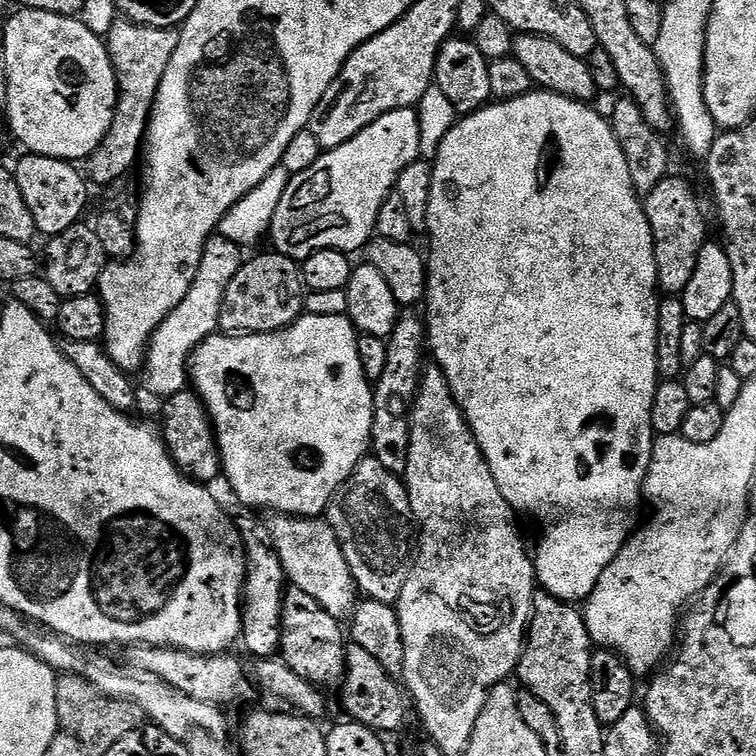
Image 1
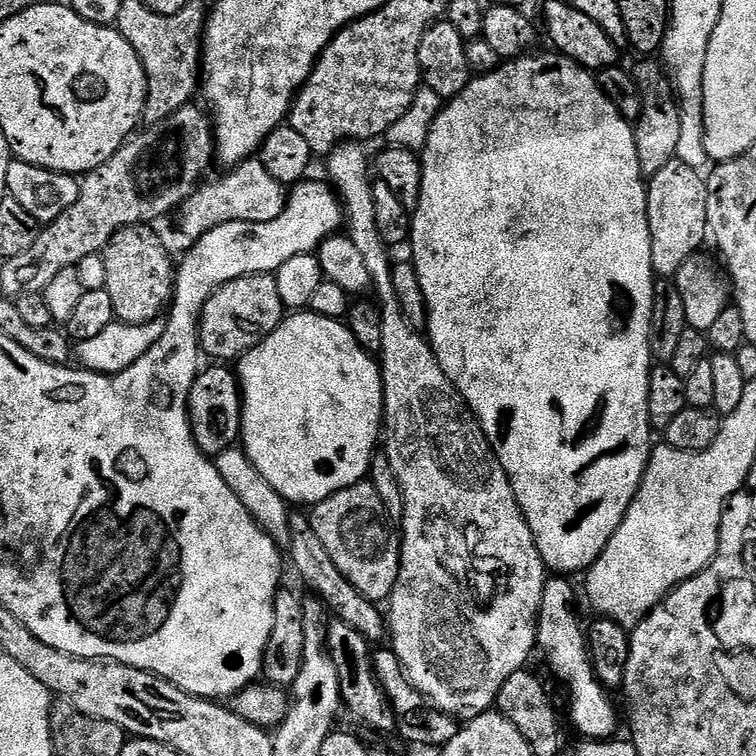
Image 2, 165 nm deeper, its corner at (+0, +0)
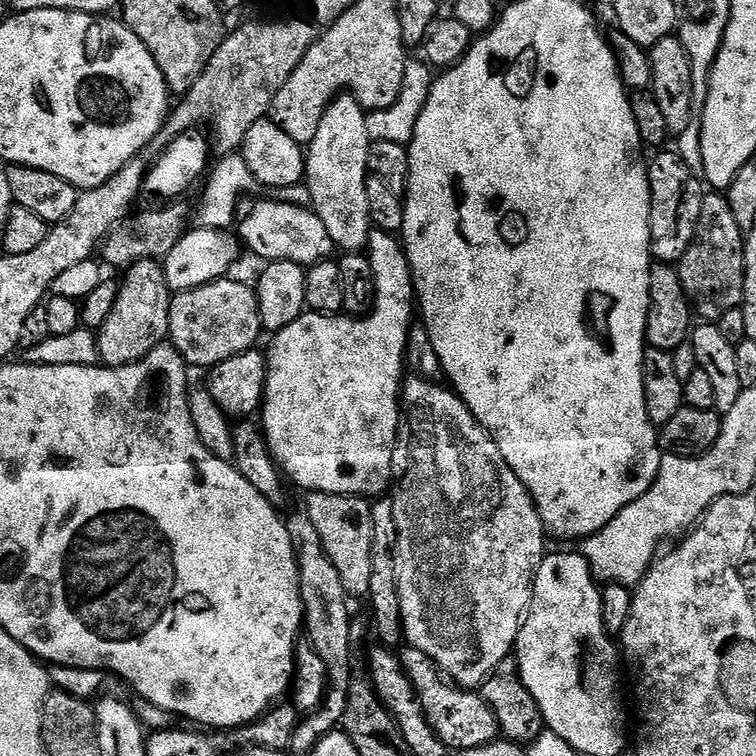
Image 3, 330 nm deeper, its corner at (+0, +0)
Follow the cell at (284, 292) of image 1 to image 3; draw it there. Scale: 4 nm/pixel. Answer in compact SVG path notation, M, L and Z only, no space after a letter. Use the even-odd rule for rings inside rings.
M221 278L173 295L170 306L168 335L173 348L180 351L185 364L193 369L211 370L243 352L257 347L262 333L260 303L251 283L243 284L233 278Z

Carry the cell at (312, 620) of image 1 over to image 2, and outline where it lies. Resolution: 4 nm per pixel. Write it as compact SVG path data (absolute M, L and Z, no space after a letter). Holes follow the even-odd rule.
M339 618L331 621L327 634L328 657L334 662L334 670L338 672L340 699L346 712L376 732L395 733L394 710L388 705L384 690L376 680L376 671L372 665L373 645L362 634L358 634L354 626L350 626Z

